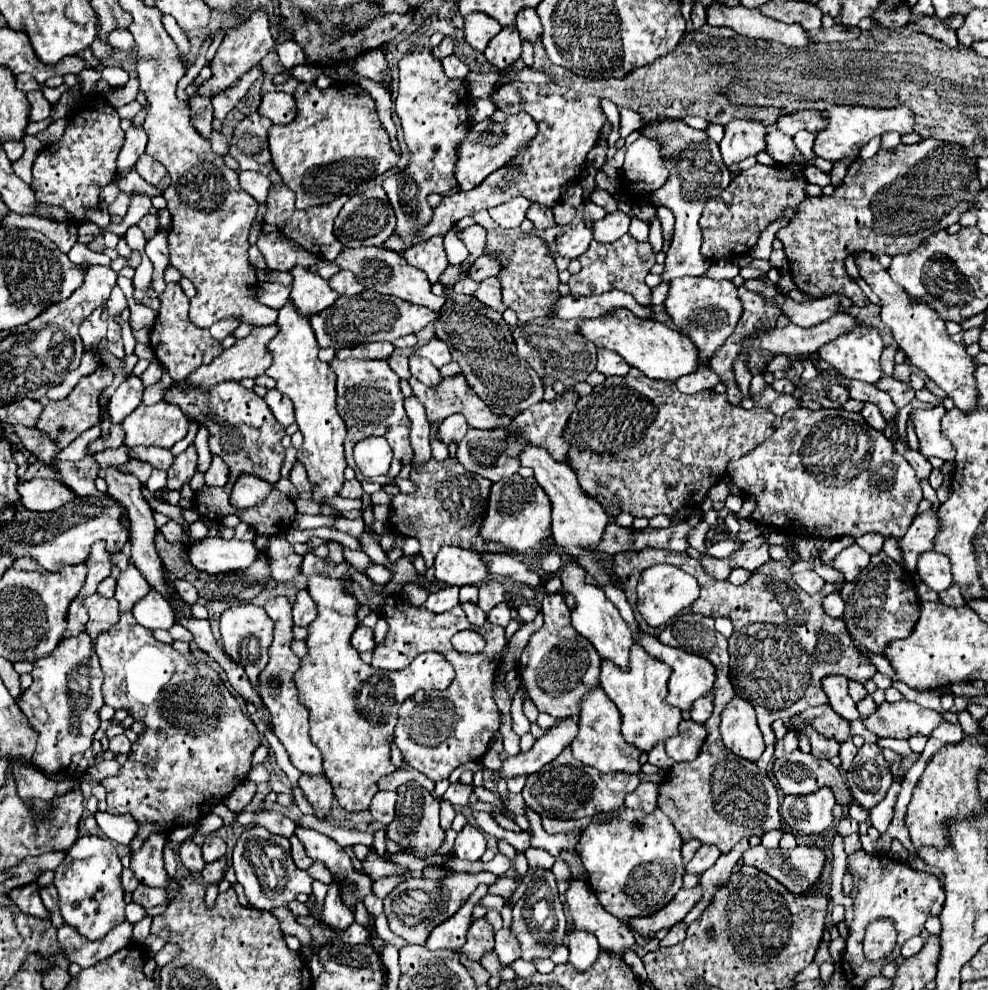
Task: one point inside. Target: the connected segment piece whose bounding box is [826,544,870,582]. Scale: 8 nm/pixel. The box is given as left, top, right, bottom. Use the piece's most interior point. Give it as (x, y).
(849, 562)

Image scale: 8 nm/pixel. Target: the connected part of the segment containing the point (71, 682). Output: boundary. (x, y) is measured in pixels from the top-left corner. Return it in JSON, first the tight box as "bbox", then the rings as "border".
{"bbox":[18,630,104,774],"border":[[[82,630],[78,636],[64,638],[52,656],[36,660],[32,678],[32,686],[18,698],[20,710],[26,714],[30,725],[40,732],[32,761],[38,768],[58,774],[70,766],[74,754],[84,754],[92,746],[92,736],[100,726],[98,712],[104,704],[104,672],[88,632]]]}

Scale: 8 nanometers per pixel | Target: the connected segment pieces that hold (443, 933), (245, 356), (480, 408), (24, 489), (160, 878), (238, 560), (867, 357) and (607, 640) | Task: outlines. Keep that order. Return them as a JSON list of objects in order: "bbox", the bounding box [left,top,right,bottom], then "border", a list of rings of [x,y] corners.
[{"bbox":[424,884,488,950],"border":[[[480,884],[454,916],[450,916],[446,922],[442,922],[440,926],[436,926],[430,932],[424,946],[430,948],[430,950],[440,950],[440,948],[456,950],[456,948],[460,948],[466,940],[466,930],[472,924],[472,910],[478,904],[478,900],[486,896],[486,888],[488,888],[486,884]]]},{"bbox":[186,326,276,390],"border":[[[268,326],[268,328],[254,328],[252,332],[250,332],[250,336],[246,336],[244,340],[238,340],[232,348],[228,348],[228,350],[224,350],[212,364],[204,364],[204,366],[200,366],[200,368],[196,368],[188,378],[186,378],[186,382],[188,382],[188,386],[194,386],[194,388],[200,388],[200,390],[208,390],[208,388],[212,388],[212,386],[216,386],[216,384],[220,384],[220,382],[228,382],[228,380],[242,380],[242,378],[256,378],[256,376],[260,376],[260,374],[264,374],[268,368],[270,368],[270,364],[272,364],[272,356],[268,354],[268,350],[266,350],[266,344],[268,344],[268,340],[272,338],[272,336],[276,336],[276,326]]]},{"bbox":[408,374,514,430],"border":[[[456,374],[456,376],[448,376],[448,378],[442,378],[440,384],[436,386],[426,386],[422,384],[420,380],[416,378],[410,378],[408,380],[412,390],[414,390],[414,396],[420,400],[420,404],[426,408],[426,416],[428,416],[428,422],[432,426],[436,426],[438,422],[442,422],[444,418],[448,418],[450,414],[462,414],[468,422],[470,428],[478,428],[478,430],[496,430],[496,428],[508,428],[512,424],[514,418],[510,416],[498,416],[494,414],[478,396],[476,392],[472,392],[472,388],[468,386],[468,382],[464,380],[464,374]]]},{"bbox":[18,478,76,512],"border":[[[44,478],[20,482],[18,494],[20,494],[22,506],[28,510],[34,510],[34,512],[56,510],[76,498],[72,488],[68,488],[60,480],[44,480]]]},{"bbox":[130,834,172,888],"border":[[[166,834],[160,836],[150,836],[144,842],[144,848],[136,854],[132,854],[130,868],[134,870],[136,878],[146,884],[146,886],[158,886],[158,888],[168,888],[172,876],[164,868],[164,858],[162,858],[162,848],[166,846]]]},{"bbox":[190,538,260,574],"border":[[[204,538],[198,546],[190,546],[190,560],[196,568],[208,574],[226,574],[246,570],[258,560],[260,552],[252,542]]]},{"bbox":[818,322,884,384],"border":[[[860,322],[850,334],[824,344],[818,354],[844,378],[876,384],[882,376],[882,350],[884,344],[876,328]]]},{"bbox":[558,560,632,668],"border":[[[570,560],[564,564],[564,568],[558,572],[560,574],[560,580],[562,580],[562,590],[564,594],[572,594],[576,598],[576,606],[572,608],[570,612],[570,620],[572,620],[572,628],[586,636],[592,646],[596,648],[596,652],[602,656],[602,658],[608,658],[612,660],[614,664],[618,664],[620,668],[628,668],[628,650],[632,646],[632,634],[630,630],[626,628],[626,622],[622,620],[618,608],[606,598],[604,590],[600,586],[594,586],[594,584],[588,584],[584,578],[586,578],[586,570]]]}]

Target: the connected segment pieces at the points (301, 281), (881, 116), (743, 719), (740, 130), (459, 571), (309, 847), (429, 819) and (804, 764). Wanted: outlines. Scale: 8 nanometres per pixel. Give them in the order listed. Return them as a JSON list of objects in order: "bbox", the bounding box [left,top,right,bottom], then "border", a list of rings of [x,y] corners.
[{"bbox":[290,268,340,318],"border":[[[294,268],[292,276],[294,284],[290,298],[294,300],[298,312],[306,318],[330,308],[340,298],[340,294],[334,292],[322,276],[310,272],[308,268]]]},{"bbox":[814,104,914,162],"border":[[[834,104],[824,110],[828,116],[828,128],[824,128],[816,140],[814,140],[814,152],[820,158],[826,158],[830,162],[836,162],[844,156],[856,158],[872,138],[882,136],[884,132],[912,132],[914,130],[914,114],[908,106],[896,106],[896,108],[868,108],[868,106],[842,106]]]},{"bbox":[720,696,764,762],"border":[[[736,696],[722,712],[720,734],[724,746],[740,758],[756,762],[764,752],[764,740],[756,722],[754,708],[740,696]]]},{"bbox":[720,120,766,166],"border":[[[734,120],[726,124],[726,134],[720,142],[720,152],[726,166],[738,164],[748,156],[756,156],[764,150],[766,128],[756,122]]]},{"bbox":[434,546,488,586],"border":[[[448,546],[434,560],[434,578],[448,586],[480,586],[488,580],[488,568],[478,552]]]},{"bbox":[296,828,374,908],"border":[[[296,828],[296,836],[300,836],[306,854],[314,862],[322,862],[330,870],[332,884],[338,884],[342,902],[348,908],[356,908],[358,894],[374,894],[370,876],[358,872],[352,866],[350,856],[344,852],[344,848],[338,842],[310,828]]]},{"bbox":[386,782,444,858],"border":[[[406,782],[398,788],[398,802],[396,802],[396,818],[386,826],[386,838],[410,850],[416,858],[430,858],[438,854],[438,848],[444,842],[444,830],[438,818],[438,800],[416,782]]]},{"bbox":[774,750,852,808],"border":[[[796,750],[786,758],[774,760],[774,776],[784,794],[802,796],[828,786],[836,796],[836,804],[842,808],[848,808],[852,804],[852,794],[842,778],[840,768],[812,754]]]}]

